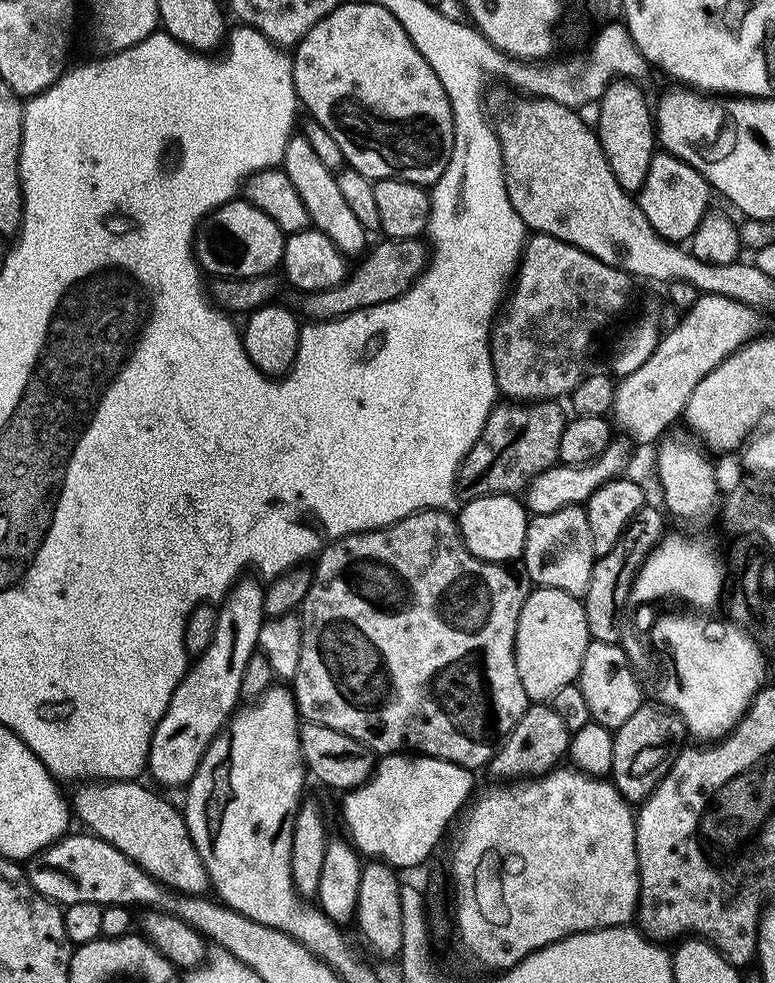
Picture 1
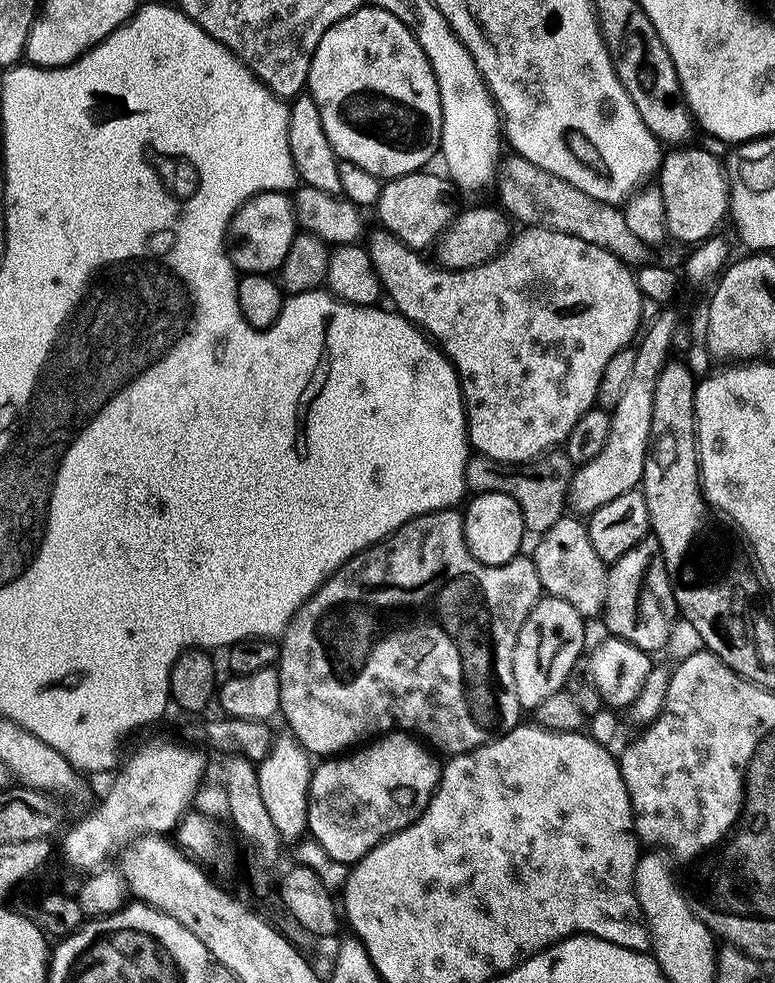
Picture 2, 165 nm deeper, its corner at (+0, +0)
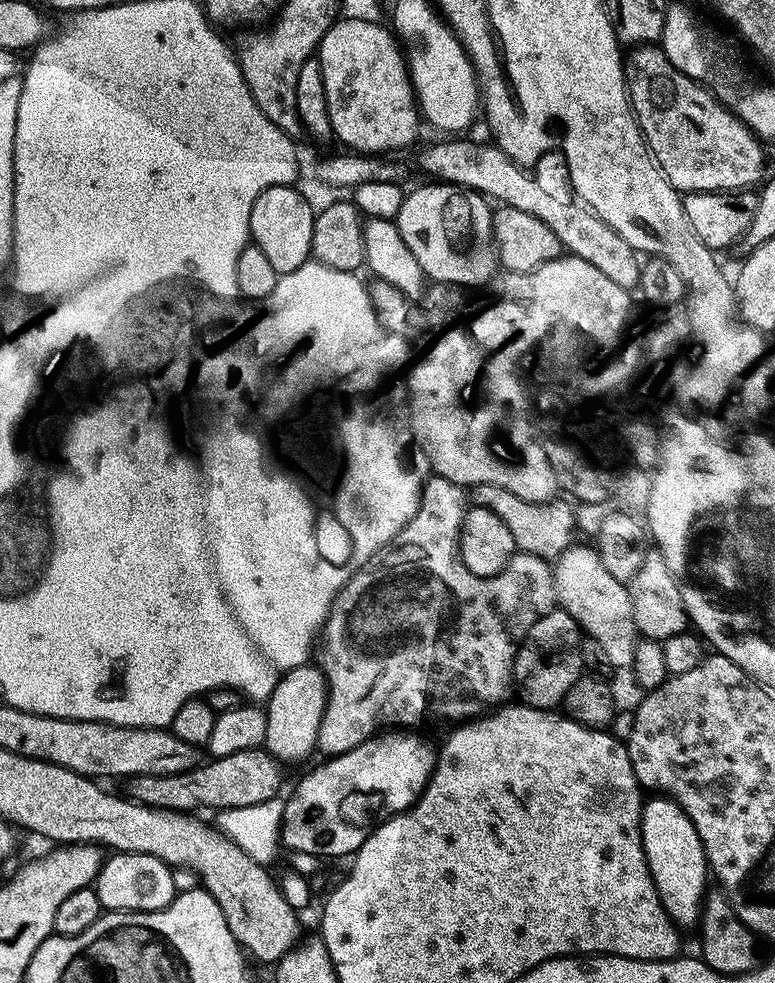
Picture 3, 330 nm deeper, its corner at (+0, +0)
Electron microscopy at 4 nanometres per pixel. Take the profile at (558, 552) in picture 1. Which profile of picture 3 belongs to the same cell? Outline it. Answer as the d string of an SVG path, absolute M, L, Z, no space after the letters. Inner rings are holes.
M579 544L567 548L554 564L559 607L569 612L589 637L597 640L609 665L631 669L638 639L636 619L632 616L632 593L606 570L595 547Z

